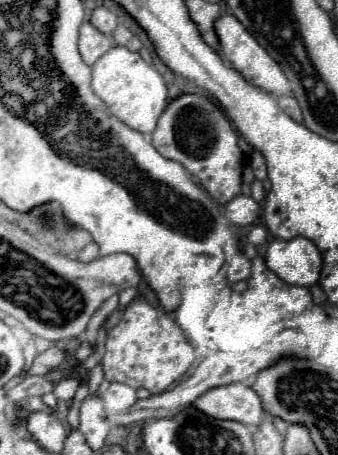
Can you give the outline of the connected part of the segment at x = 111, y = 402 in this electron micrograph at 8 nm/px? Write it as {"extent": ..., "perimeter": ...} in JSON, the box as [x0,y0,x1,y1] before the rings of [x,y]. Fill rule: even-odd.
{"extent":[102,383,138,413],"perimeter":[[[112,383],[102,399],[104,399],[104,407],[108,413],[120,413],[138,401],[136,389],[124,383]]]}

